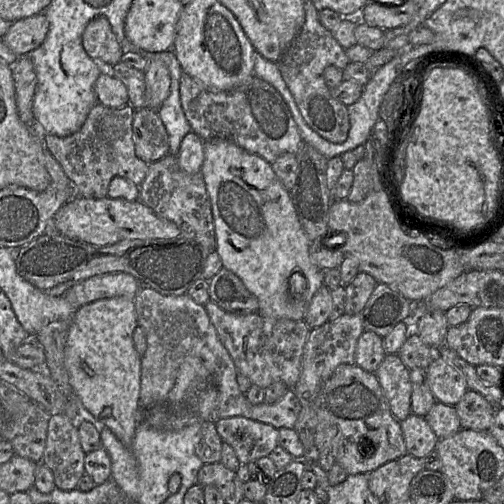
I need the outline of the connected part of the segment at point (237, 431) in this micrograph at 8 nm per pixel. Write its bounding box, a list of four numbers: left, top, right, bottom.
[215,416,278,464]

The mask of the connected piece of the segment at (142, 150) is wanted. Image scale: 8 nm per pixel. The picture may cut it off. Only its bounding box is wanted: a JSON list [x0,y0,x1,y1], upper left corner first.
[132,109,168,164]

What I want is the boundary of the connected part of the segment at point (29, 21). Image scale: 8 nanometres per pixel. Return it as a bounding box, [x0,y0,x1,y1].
[2,12,49,56]

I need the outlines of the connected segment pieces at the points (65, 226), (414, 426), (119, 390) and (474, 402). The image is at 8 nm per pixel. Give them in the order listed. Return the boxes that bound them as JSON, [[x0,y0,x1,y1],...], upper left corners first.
[[52,196,181,246],[400,413,439,459],[64,297,141,449],[455,390,496,431]]

